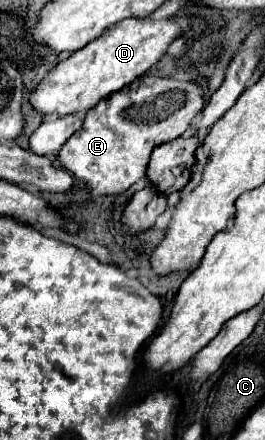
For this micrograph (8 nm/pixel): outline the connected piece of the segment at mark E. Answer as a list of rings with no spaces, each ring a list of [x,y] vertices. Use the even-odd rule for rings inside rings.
[[[142,76],[108,98],[102,98],[96,108],[86,112],[84,124],[82,116],[76,114],[42,122],[30,136],[30,150],[38,156],[56,154],[60,150],[60,166],[82,182],[92,196],[122,194],[144,178],[154,146],[176,140],[192,126],[192,120],[204,106],[202,94],[202,88],[192,82]],[[78,126],[82,128],[78,130]]]

